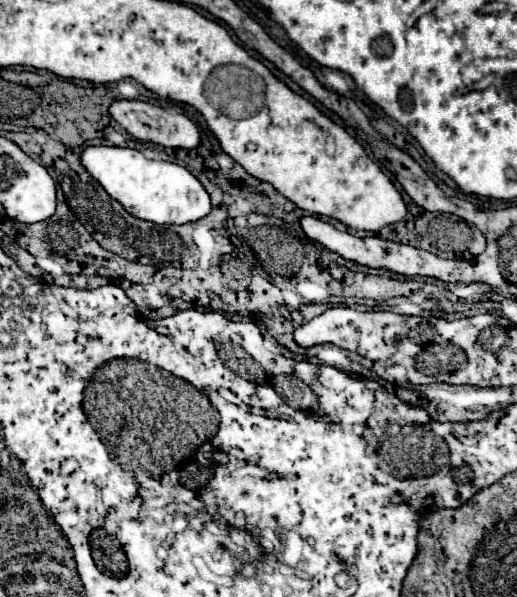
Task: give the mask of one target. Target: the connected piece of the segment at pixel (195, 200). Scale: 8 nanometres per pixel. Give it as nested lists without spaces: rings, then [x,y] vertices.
[[[86,146],[80,160],[86,172],[102,184],[110,198],[128,206],[128,212],[140,220],[154,224],[188,224],[204,218],[212,208],[204,186],[178,164],[148,160],[138,150],[116,146]]]

